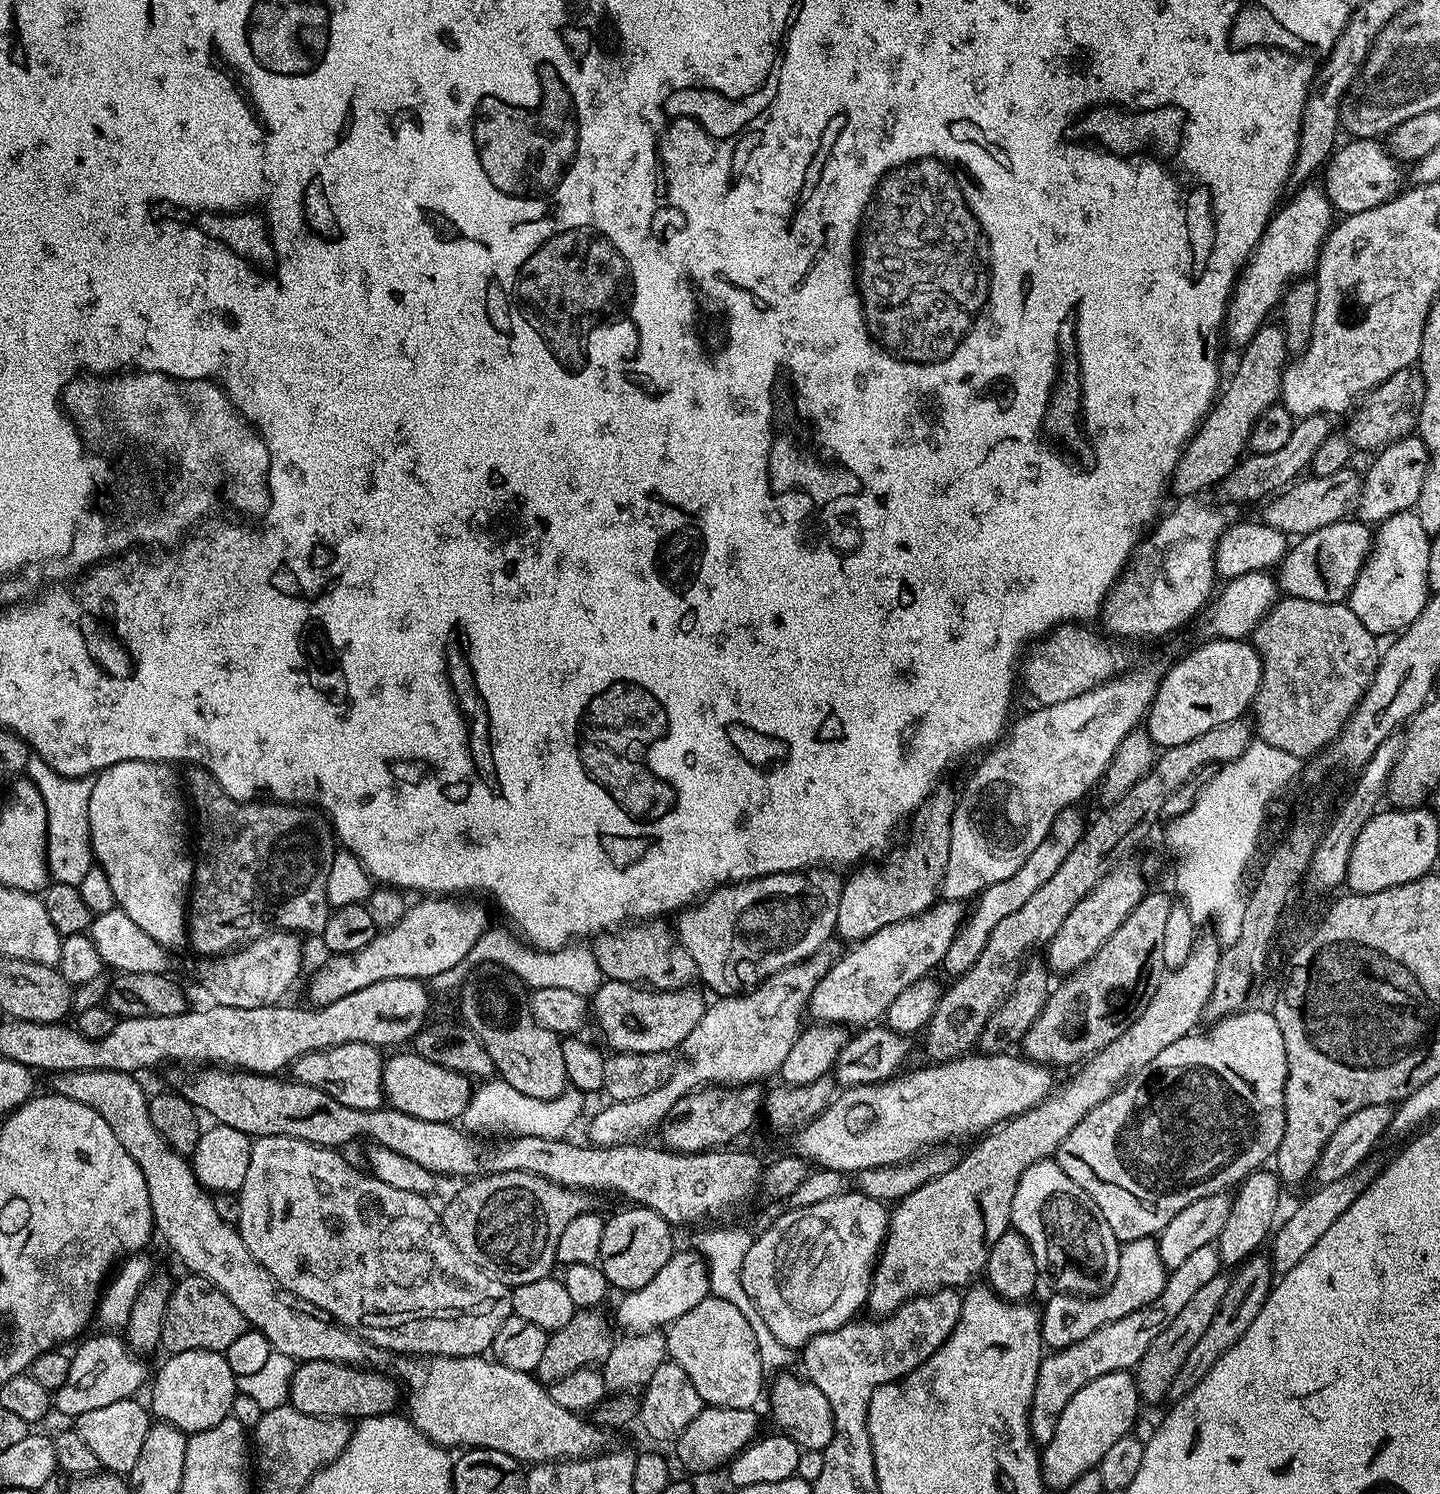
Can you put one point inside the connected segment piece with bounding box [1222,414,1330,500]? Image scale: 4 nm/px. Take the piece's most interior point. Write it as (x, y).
(1258, 474)

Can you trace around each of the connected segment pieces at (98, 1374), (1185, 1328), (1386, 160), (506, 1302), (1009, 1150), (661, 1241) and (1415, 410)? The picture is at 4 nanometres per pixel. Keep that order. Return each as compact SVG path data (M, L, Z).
M116 1334L89 1335L77 1352L71 1353L70 1374L66 1382L54 1393L54 1408L64 1416L75 1418L86 1414L86 1410L98 1410L110 1406L110 1402L133 1399L140 1387L150 1380L150 1368L143 1364L141 1357L133 1353L123 1339Z
M1224 1274L1210 1278L1210 1282L1204 1283L1190 1297L1190 1302L1186 1302L1186 1307L1174 1317L1174 1322L1170 1322L1170 1326L1166 1326L1166 1330L1162 1330L1162 1334L1158 1334L1154 1342L1150 1342L1146 1354L1142 1354L1140 1363L1134 1369L1136 1389L1145 1405L1156 1404L1160 1399L1163 1401L1167 1397L1170 1382L1174 1382L1174 1374L1182 1370L1182 1362L1186 1362L1198 1338L1202 1338L1202 1333L1210 1327L1214 1314L1218 1314L1218 1306L1222 1306L1222 1298L1226 1298L1229 1283L1229 1277Z
M1352 138L1347 142L1349 144L1341 143L1324 165L1322 187L1337 213L1353 216L1362 210L1370 210L1374 206L1384 204L1397 195L1401 187L1401 165L1379 139Z
M258 1136L252 1141L252 1149L250 1150L250 1167L246 1169L246 1182L242 1182L240 1191L238 1193L238 1199L240 1201L240 1223L238 1225L238 1231L242 1242L246 1242L246 1250L250 1250L250 1254L254 1254L254 1258L272 1275L272 1279L276 1281L277 1285L283 1291L294 1294L298 1298L302 1298L306 1302L314 1302L314 1306L318 1306L322 1310L326 1310L331 1316L336 1319L337 1324L343 1324L344 1327L352 1329L357 1336L364 1337L369 1344L375 1346L377 1349L383 1350L383 1348L389 1348L392 1352L400 1352L396 1354L416 1354L419 1348L422 1350L424 1356L479 1356L487 1353L492 1347L494 1342L494 1334L498 1334L498 1326L502 1326L502 1322L506 1322L506 1318L512 1315L512 1294L509 1285L498 1282L490 1274L486 1274L478 1266L474 1266L466 1257L459 1252L454 1246L454 1242L450 1242L450 1238L444 1233L443 1227L436 1226L436 1228L420 1228L420 1220L432 1220L437 1219L438 1212L428 1205L430 1202L428 1196L419 1196L414 1194L410 1190L398 1190L398 1186L386 1186L386 1182L382 1182L376 1176L369 1174L367 1171L355 1168L348 1160L343 1160L340 1157L341 1153L334 1148L323 1148L317 1144L311 1144L305 1140L299 1140L298 1138L290 1138L289 1136Z
M1201 935L1190 950L1186 962L1171 969L1161 980L1158 990L1154 990L1154 994L1133 1019L1126 1034L1118 1034L1118 1038L1114 1038L1110 1046L1083 1061L1076 1070L1080 1072L1074 1073L1061 1088L1059 1085L1049 1092L1043 1102L981 1135L973 1143L977 1144L968 1153L965 1151L959 1162L946 1170L946 1174L918 1186L910 1194L895 1201L888 1217L888 1235L884 1237L884 1247L881 1248L872 1269L872 1284L868 1288L866 1308L867 1311L872 1311L869 1313L873 1317L882 1318L896 1311L901 1304L914 1296L936 1292L939 1288L959 1289L960 1284L968 1286L973 1283L972 1278L979 1271L981 1273L988 1263L988 1249L994 1246L994 1242L998 1242L998 1238L1002 1238L1004 1232L1009 1231L1014 1190L1018 1190L1018 1178L1022 1178L1024 1171L1038 1160L1055 1157L1056 1150L1066 1138L1066 1134L1070 1134L1070 1130L1074 1130L1074 1126L1078 1126L1078 1122L1082 1122L1082 1118L1086 1118L1086 1114L1090 1114L1094 1106L1106 1102L1110 1094L1114 1094L1135 1072L1140 1072L1146 1062L1152 1061L1162 1050L1166 1050L1170 1042L1178 1042L1178 1038L1193 1035L1197 1031L1196 1023L1204 1020L1204 1011L1214 990L1214 978L1218 974L1221 951L1222 944L1215 935Z
M624 1206L621 1212L610 1215L604 1221L604 1229L602 1230L602 1246L600 1247L600 1258L598 1267L602 1270L604 1277L608 1279L609 1285L613 1289L621 1288L621 1293L641 1290L666 1262L670 1261L674 1253L672 1246L673 1225L667 1224L657 1212L649 1208L639 1206Z
M1415 367L1403 368L1386 382L1372 389L1359 401L1355 409L1356 417L1352 420L1352 432L1350 436L1357 445L1360 444L1369 454L1375 454L1388 444L1393 444L1402 439L1403 436L1413 435L1416 427L1416 415L1420 412L1420 403L1424 397L1424 377L1420 375Z

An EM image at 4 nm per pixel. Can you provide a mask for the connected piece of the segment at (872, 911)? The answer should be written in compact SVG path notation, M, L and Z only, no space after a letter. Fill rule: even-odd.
M937 787L916 809L912 841L909 842L908 848L902 849L893 858L892 864L886 865L885 868L857 867L857 872L849 880L843 881L836 919L837 937L841 936L842 939L848 940L847 942L864 940L870 934L882 930L882 926L908 920L911 916L921 916L927 908L937 903L940 883L944 880L950 858L952 815L958 799L955 791L952 793L944 787Z

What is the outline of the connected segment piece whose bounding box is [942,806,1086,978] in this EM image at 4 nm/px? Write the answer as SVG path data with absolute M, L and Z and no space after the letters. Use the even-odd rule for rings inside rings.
M1076 806L1063 808L1058 818L1054 818L1042 846L1038 846L1038 850L1034 850L1034 854L1030 854L1030 858L1026 858L1026 862L1022 862L1022 866L1018 866L1018 870L1014 870L1010 878L1002 878L1002 882L994 882L994 886L985 888L975 897L971 905L973 908L970 908L954 942L950 942L950 948L946 950L942 968L943 971L949 972L949 977L955 978L970 970L970 966L978 962L978 954L982 954L982 946L986 946L986 938L990 938L990 930L994 930L994 926L998 926L1002 918L1014 914L1014 910L1019 910L1045 882L1050 882L1050 878L1054 878L1058 866L1066 862L1066 854L1070 854L1070 850L1074 850L1074 846L1078 846L1078 842L1084 836L1086 820L1080 817L1078 809L1079 807Z

